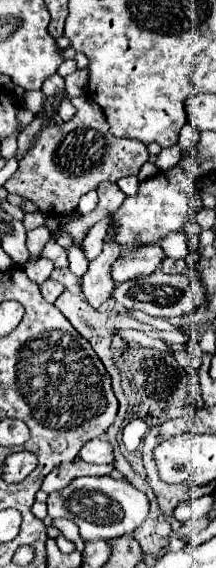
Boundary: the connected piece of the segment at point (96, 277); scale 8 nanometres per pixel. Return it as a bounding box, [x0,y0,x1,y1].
[82,236,122,308]

